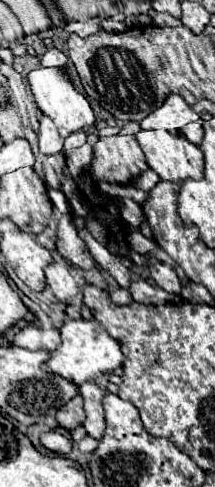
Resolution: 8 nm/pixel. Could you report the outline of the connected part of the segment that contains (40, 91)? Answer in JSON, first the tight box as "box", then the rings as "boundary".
{"box":[28,67,94,137],"boundary":[[[38,67],[28,73],[28,83],[32,89],[32,95],[36,99],[36,105],[44,115],[48,115],[62,137],[68,137],[74,131],[86,131],[94,125],[94,111],[88,103],[88,99],[72,85],[66,69],[62,67]]]}

